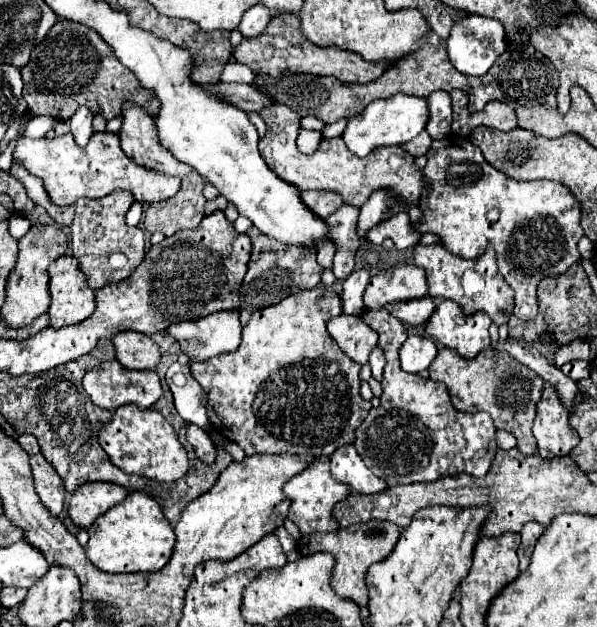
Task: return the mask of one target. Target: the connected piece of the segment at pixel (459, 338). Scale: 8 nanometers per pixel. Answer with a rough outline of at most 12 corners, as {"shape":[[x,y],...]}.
{"shape":[[442,301],[424,325],[436,343],[474,359],[490,347],[486,315]]}

